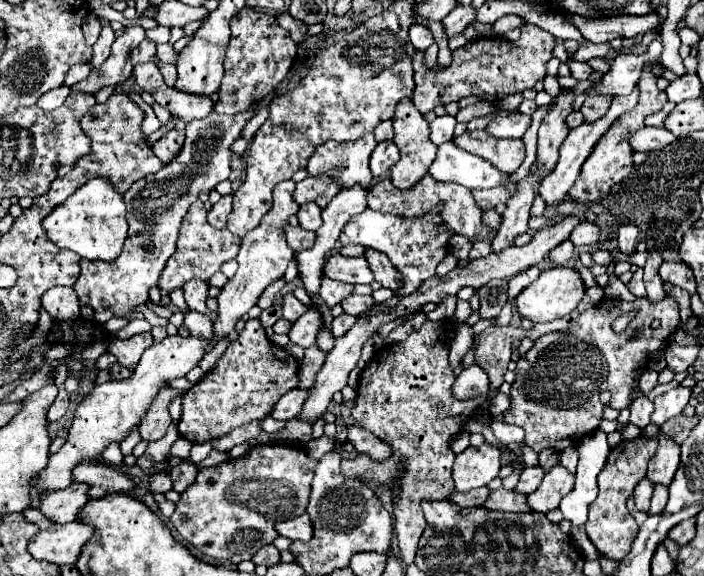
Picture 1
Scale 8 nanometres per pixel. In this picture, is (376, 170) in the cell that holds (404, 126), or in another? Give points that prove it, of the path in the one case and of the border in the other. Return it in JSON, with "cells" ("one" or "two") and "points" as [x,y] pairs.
{"cells":"two","points":[[389,176],[390,169],[400,160],[399,147],[397,146],[397,144],[395,144],[395,142],[393,142],[393,139],[391,138]]}

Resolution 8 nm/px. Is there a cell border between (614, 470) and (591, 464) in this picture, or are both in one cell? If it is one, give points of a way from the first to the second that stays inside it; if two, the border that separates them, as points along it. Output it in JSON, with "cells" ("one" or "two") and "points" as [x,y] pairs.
{"cells":"two","points":[[585,526],[588,520],[589,506],[598,496],[598,477],[601,470],[605,467],[610,448]]}

